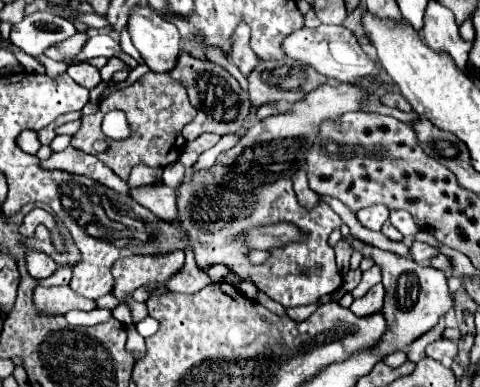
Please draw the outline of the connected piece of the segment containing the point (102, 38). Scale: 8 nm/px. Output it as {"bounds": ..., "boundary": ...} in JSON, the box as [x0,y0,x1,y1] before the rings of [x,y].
{"bounds":[64,33,120,65],"boundary":[[[100,33],[100,35],[94,35],[86,41],[84,49],[76,55],[76,57],[68,57],[64,63],[66,65],[76,65],[76,63],[86,63],[94,57],[112,57],[114,53],[120,51],[120,43],[114,41],[110,35],[106,33]]]}

